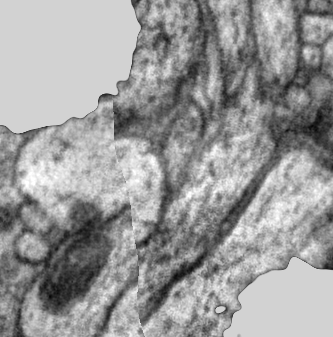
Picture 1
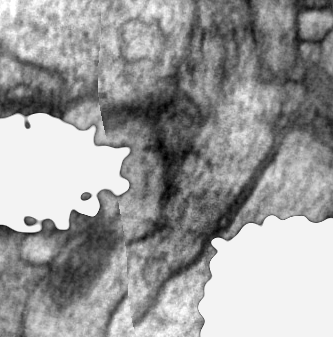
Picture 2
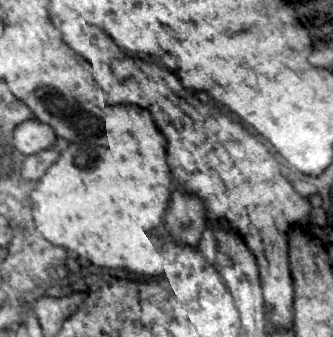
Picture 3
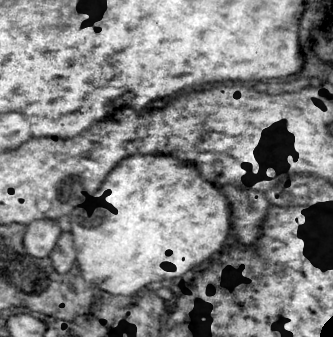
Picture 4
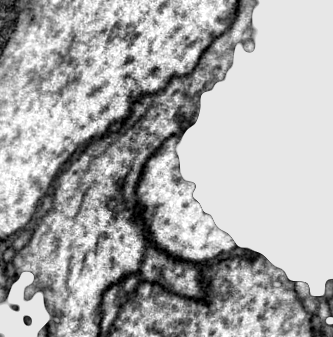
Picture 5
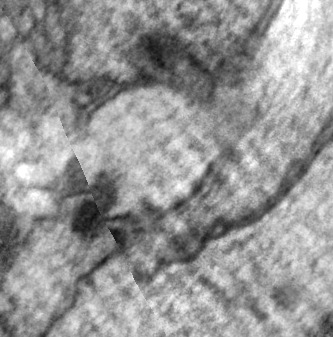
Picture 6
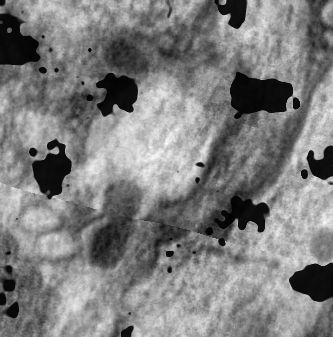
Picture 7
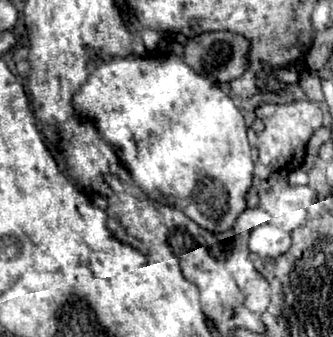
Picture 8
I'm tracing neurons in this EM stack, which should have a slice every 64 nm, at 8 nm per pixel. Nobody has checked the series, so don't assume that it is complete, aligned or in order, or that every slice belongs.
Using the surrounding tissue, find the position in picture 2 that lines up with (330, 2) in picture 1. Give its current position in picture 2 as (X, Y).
(328, 0)

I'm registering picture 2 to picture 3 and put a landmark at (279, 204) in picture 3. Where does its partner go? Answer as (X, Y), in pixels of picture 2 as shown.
(264, 94)

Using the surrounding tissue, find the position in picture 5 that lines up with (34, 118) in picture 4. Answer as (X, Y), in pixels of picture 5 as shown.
(194, 30)

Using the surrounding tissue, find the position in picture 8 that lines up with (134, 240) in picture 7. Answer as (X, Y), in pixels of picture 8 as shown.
(165, 252)

